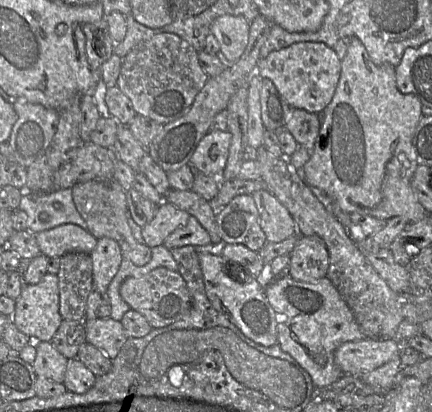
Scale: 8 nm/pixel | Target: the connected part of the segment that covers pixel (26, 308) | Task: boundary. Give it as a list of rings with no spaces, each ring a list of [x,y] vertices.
[[[46,273],[35,285],[23,283],[10,321],[31,341],[50,342],[58,330],[59,313],[57,275]]]

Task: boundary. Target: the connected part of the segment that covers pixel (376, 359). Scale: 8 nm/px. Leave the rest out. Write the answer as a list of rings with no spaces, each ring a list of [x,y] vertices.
[[[369,339],[344,342],[334,352],[334,360],[344,375],[360,376],[400,356],[399,339]]]

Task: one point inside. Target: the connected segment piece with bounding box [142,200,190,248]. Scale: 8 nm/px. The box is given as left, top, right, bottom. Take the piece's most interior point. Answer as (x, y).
(168, 217)

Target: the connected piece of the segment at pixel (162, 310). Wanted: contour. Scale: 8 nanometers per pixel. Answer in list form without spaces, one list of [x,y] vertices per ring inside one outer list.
[[[157,267],[139,277],[128,277],[120,286],[122,299],[142,314],[152,328],[161,328],[180,320],[191,307],[191,296],[186,282],[178,271]]]

